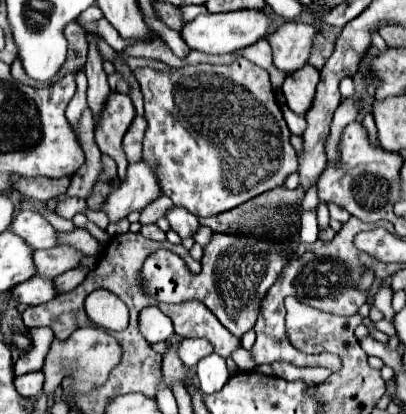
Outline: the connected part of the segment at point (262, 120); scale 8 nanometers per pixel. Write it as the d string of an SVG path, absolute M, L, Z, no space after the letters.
M240 57L230 65L184 65L174 71L142 67L134 71L144 95L148 129L144 135L142 161L154 171L162 191L174 205L198 217L212 217L234 209L256 195L262 195L296 171L296 151L290 145L290 131L276 103L268 73Z

